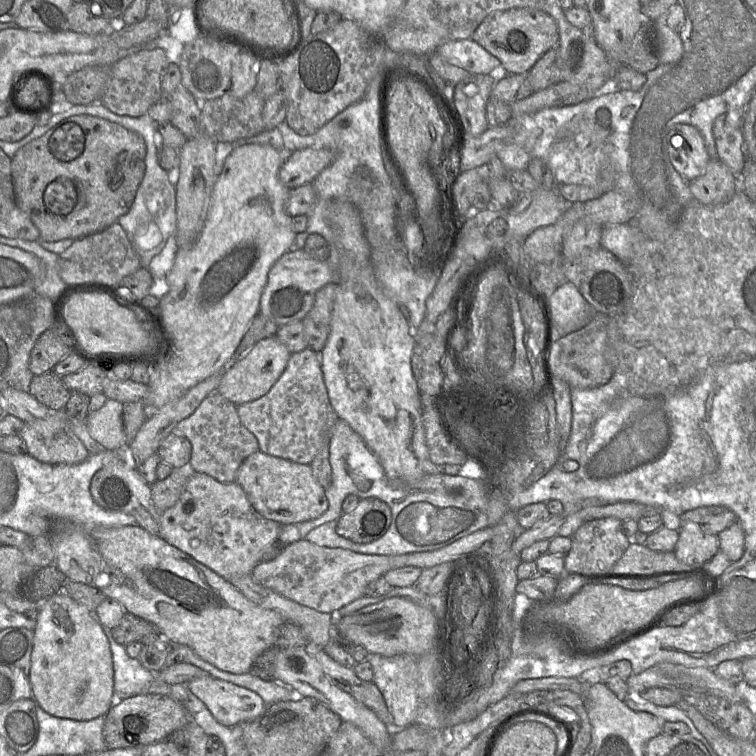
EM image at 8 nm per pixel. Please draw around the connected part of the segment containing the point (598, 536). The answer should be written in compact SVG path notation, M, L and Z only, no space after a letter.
M615 517L584 522L571 536L571 548L564 558L565 573L582 577L609 572L629 546L629 539L623 533L621 523Z

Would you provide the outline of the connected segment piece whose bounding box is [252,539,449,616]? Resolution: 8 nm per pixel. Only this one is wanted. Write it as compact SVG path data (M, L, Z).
M303 539L287 545L276 558L259 562L252 576L261 585L299 605L332 616L334 612L362 597L371 582L390 570L415 567L423 571L448 562L448 559L442 561L442 556L447 553L444 547L432 552L397 556L364 555L342 548L317 546Z

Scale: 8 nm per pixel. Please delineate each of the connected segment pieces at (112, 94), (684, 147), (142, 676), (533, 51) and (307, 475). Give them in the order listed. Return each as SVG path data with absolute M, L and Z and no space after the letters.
M145 45L111 66L110 81L99 102L117 115L129 117L147 115L150 107L163 97L161 78L169 63L165 50Z
M688 124L674 125L667 132L665 142L671 164L687 182L705 172L711 158L697 128Z
M103 626L110 641L114 670L114 698L117 703L133 695L160 694L169 696L184 705L189 694L186 684L167 684L155 678L153 672L145 669L138 658L131 658L125 647L111 636L111 630Z
M512 8L490 13L471 38L495 56L510 74L527 74L536 62L559 43L558 25L548 13L532 8Z
M261 451L253 453L242 463L236 473L235 483L242 487L259 515L281 526L317 519L328 509L325 489L313 477L310 465L298 464Z

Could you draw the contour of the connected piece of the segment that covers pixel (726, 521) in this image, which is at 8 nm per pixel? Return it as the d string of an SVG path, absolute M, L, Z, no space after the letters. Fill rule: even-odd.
M702 506L683 513L680 517L680 528L683 523L693 522L707 534L718 535L721 531L737 521L735 513L724 506Z

